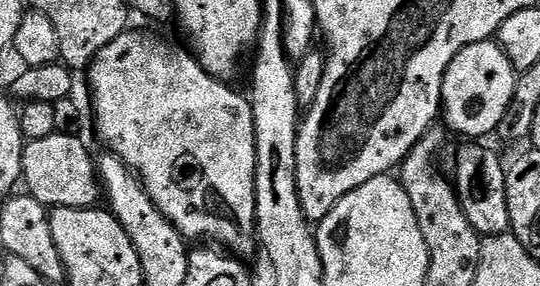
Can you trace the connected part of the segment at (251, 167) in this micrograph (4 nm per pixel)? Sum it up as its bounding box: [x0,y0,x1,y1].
[88,29,256,253]

